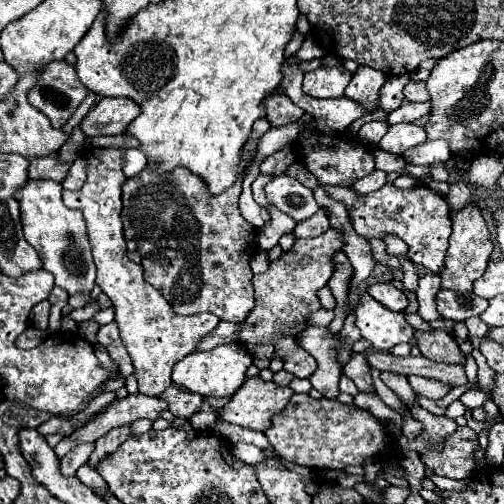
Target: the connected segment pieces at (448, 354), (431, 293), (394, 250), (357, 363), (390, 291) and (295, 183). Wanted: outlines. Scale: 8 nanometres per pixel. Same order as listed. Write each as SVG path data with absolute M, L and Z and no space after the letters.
M433 330L429 334L415 332L415 338L417 338L417 346L425 358L435 360L435 362L465 366L465 356L461 354L459 344L451 334L447 334L443 330Z
M425 274L419 278L419 288L417 288L417 300L419 300L419 310L417 314L425 320L431 322L441 318L439 312L435 310L435 294L439 292L439 274Z
M395 234L385 236L383 242L387 244L387 254L391 254L391 256L407 256L407 244L399 236L395 236Z
M351 352L349 362L343 366L343 376L353 380L361 392L373 392L373 382L369 374L369 366L363 354Z
M381 282L371 284L367 288L367 294L393 312L403 312L407 308L405 294L401 290L397 290L393 284L381 284Z
M279 174L265 186L267 200L279 210L287 212L297 222L303 222L315 214L319 204L313 198L313 192L305 188L299 180Z

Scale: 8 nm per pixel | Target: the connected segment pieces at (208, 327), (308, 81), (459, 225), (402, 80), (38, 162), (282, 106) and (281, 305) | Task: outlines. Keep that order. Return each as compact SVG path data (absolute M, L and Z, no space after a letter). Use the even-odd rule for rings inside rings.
M91 148L87 152L87 180L79 192L63 192L63 202L67 208L77 208L83 212L87 222L89 244L93 250L93 262L97 266L95 284L111 298L115 308L115 322L121 332L121 340L133 360L135 378L139 382L139 392L145 396L161 396L171 384L171 368L175 362L191 354L197 342L211 332L219 318L203 312L195 316L173 314L169 302L151 288L143 278L141 264L127 258L127 246L123 238L121 220L121 184L127 180L121 172L123 150L113 148Z
M321 66L305 74L303 92L313 98L341 98L349 80L351 72L343 66Z
M469 204L461 212L453 214L451 220L453 220L453 232L449 236L445 268L441 272L441 288L455 292L469 292L473 288L473 282L481 278L483 270L487 268L489 256L493 252L493 242L489 236L489 228L475 204Z
M391 76L379 92L377 110L391 112L391 110L399 108L403 104L403 88L407 82L409 82L409 76Z
M55 154L47 158L35 158L29 162L29 178L31 180L55 180L61 182L67 176L69 164L59 164Z
M279 92L267 94L267 98L263 100L263 110L265 110L265 118L273 128L289 122L297 122L303 114L299 106L295 106L285 94L279 94Z
M329 230L319 238L297 238L289 252L283 252L279 260L269 264L269 270L253 276L255 286L255 308L247 318L237 324L237 344L245 346L253 358L261 360L283 360L283 370L297 378L311 376L317 370L317 362L311 354L299 348L299 334L311 322L311 314L321 308L317 290L321 290L333 274L333 252L341 250L341 234ZM307 312L307 314L305 314Z

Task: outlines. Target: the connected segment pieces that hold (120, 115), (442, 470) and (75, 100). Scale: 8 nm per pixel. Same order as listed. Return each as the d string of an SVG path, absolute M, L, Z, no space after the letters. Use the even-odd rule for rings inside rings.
M101 98L101 102L83 118L79 130L89 138L123 134L131 124L131 118L137 118L137 114L139 106L129 98Z
M457 428L441 452L425 452L421 454L423 464L427 464L435 474L445 478L471 478L475 470L475 452L479 450L477 434L469 428Z
M61 60L43 70L39 84L29 94L29 102L51 120L53 128L61 128L87 94L89 90L79 82L75 68Z

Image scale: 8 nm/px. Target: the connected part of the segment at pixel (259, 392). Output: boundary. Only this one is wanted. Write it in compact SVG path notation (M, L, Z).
M259 376L247 378L221 410L221 418L249 430L265 432L271 428L271 418L285 410L291 396L293 390L289 386L283 388L275 382L263 382Z

